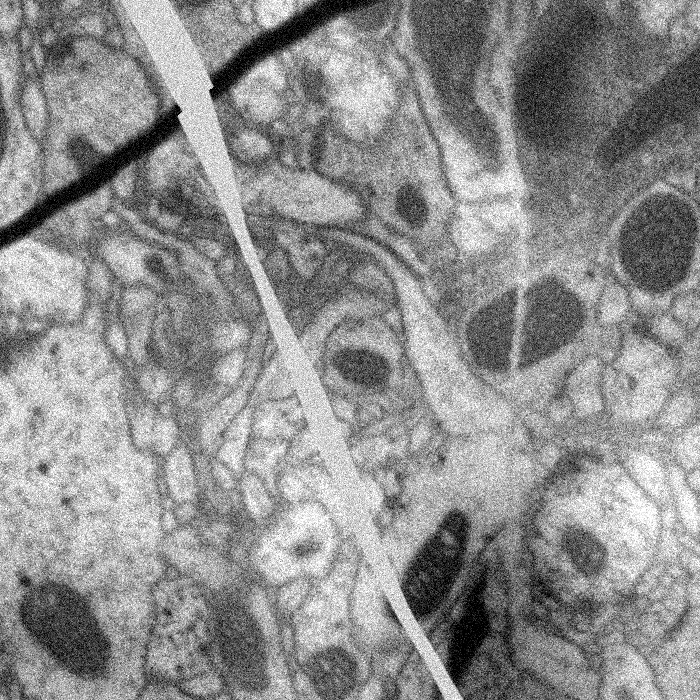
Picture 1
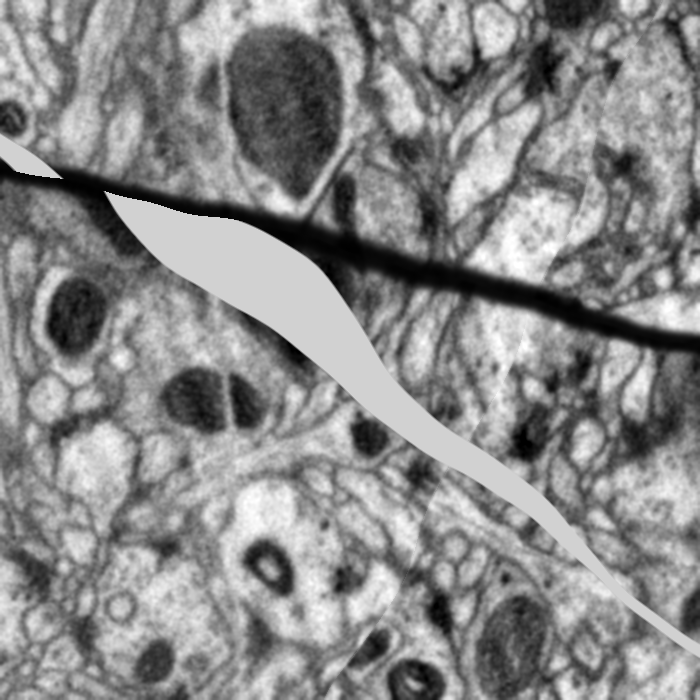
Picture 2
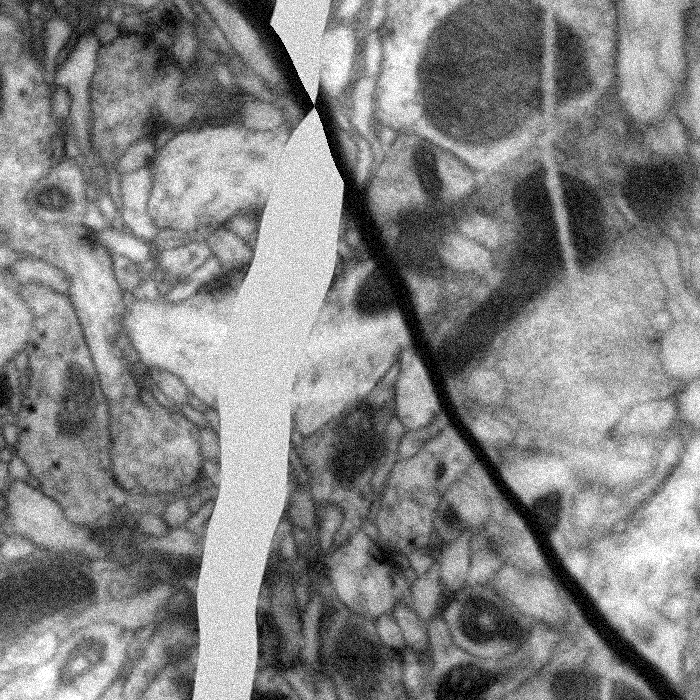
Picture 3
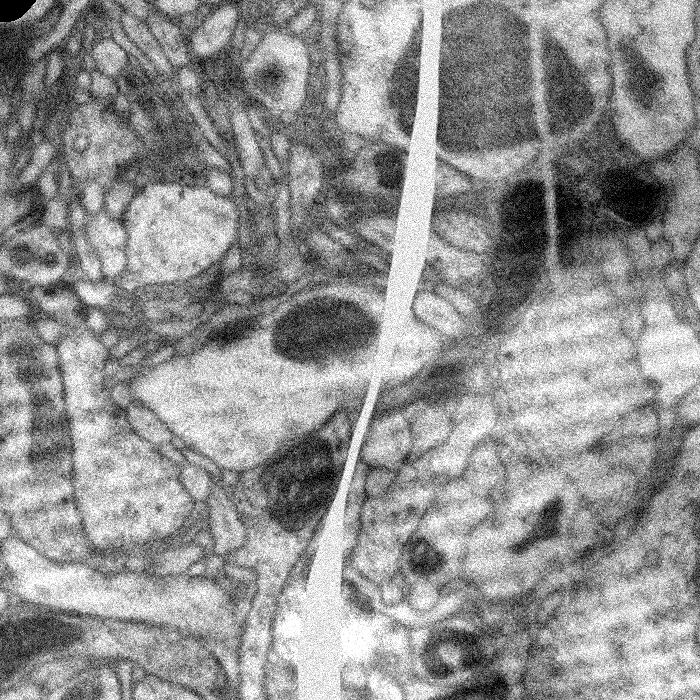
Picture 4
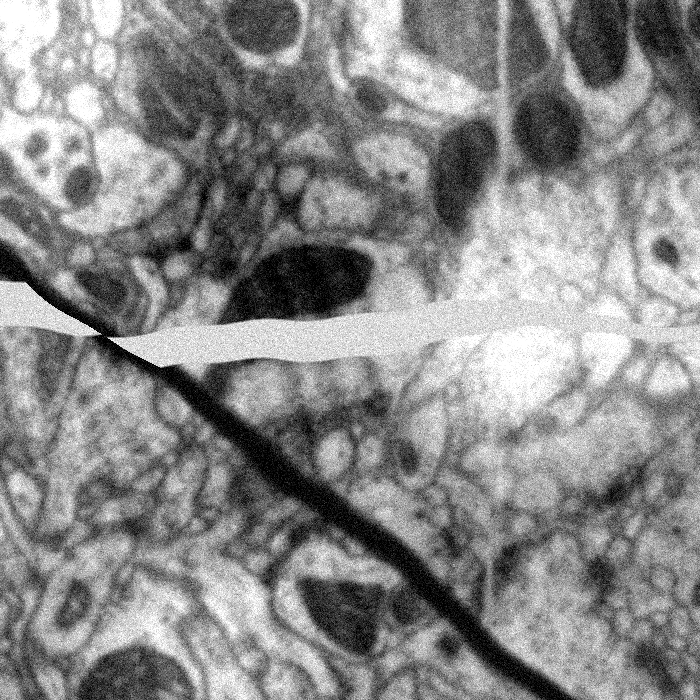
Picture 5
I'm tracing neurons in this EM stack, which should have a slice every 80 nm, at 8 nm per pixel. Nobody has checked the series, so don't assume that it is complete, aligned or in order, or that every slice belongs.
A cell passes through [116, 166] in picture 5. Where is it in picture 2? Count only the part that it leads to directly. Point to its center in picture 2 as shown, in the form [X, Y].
[539, 241]

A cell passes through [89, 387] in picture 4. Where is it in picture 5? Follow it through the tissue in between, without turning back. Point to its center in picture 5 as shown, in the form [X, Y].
[104, 432]

